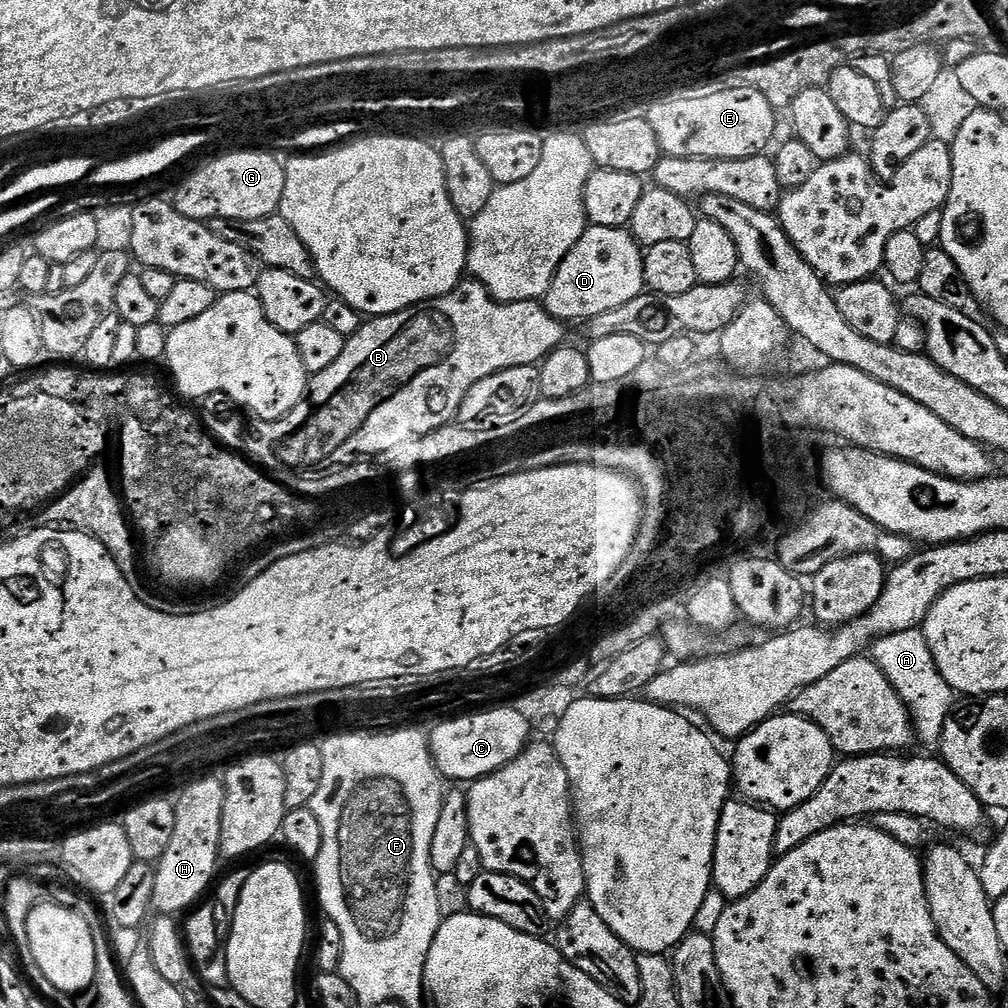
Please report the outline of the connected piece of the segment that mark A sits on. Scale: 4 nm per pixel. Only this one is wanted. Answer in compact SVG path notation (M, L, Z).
M911 628L879 637L871 645L870 658L879 666L882 674L886 674L890 686L894 686L898 698L902 698L908 708L915 739L919 743L921 740L924 744L939 745L946 718L954 707L954 693L934 662L923 631L920 628Z

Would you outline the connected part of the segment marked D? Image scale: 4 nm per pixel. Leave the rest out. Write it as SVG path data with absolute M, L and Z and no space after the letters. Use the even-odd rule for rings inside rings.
M593 224L562 258L542 303L556 320L583 322L638 298L644 291L644 252L631 231Z

